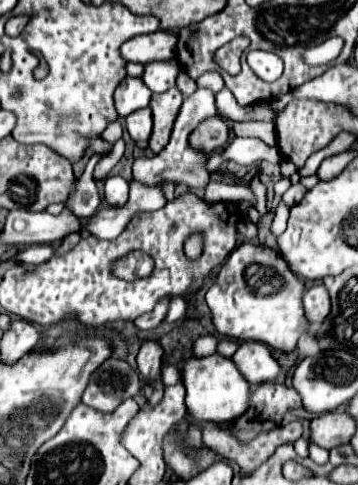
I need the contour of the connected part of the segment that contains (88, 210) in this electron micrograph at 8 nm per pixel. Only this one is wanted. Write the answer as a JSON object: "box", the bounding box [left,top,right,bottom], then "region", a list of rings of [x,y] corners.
{"box":[71,155,101,219],"region":[[[93,155],[86,165],[85,173],[81,175],[79,179],[79,187],[77,187],[77,193],[75,197],[71,199],[71,211],[77,215],[77,217],[83,217],[83,219],[91,219],[99,205],[101,205],[101,197],[98,191],[95,181],[91,179],[91,167],[95,167],[99,161],[99,155]]]}

